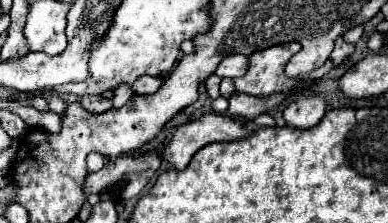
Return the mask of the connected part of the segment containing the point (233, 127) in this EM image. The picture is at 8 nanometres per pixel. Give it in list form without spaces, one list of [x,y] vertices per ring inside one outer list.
[[[205,114],[195,122],[183,124],[175,130],[173,138],[159,150],[173,168],[185,170],[197,150],[213,142],[233,142],[247,136],[245,124],[223,114]]]

